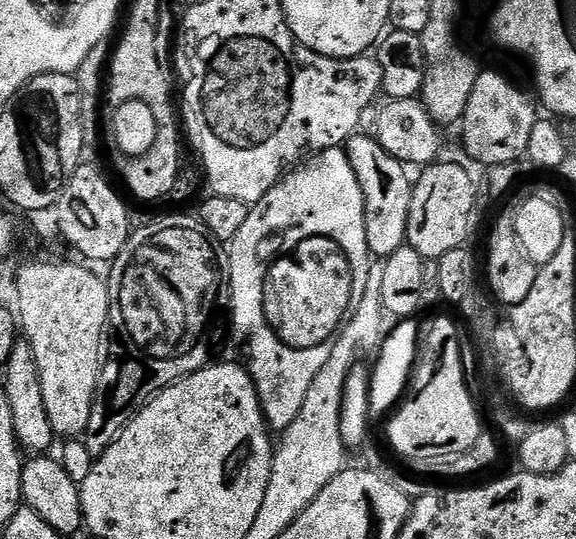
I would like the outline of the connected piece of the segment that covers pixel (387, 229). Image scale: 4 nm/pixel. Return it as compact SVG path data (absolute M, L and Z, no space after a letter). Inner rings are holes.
M357 132L346 143L348 163L360 185L364 201L364 223L366 224L366 244L369 255L377 259L389 258L408 240L410 220L410 200L412 199L413 179L408 179L409 171L405 163L399 162L386 148L382 148L375 137Z

